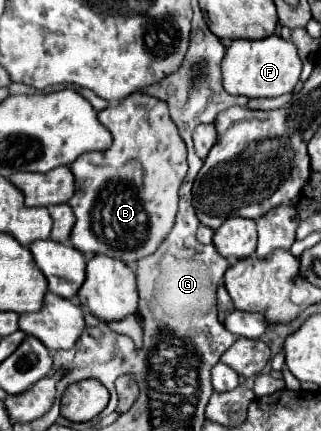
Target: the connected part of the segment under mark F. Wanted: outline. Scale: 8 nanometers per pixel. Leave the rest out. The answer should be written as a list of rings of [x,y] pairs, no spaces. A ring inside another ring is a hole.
[[[271,35],[259,41],[233,41],[221,63],[223,87],[231,95],[245,97],[279,97],[291,93],[301,75],[301,59],[291,41]]]

